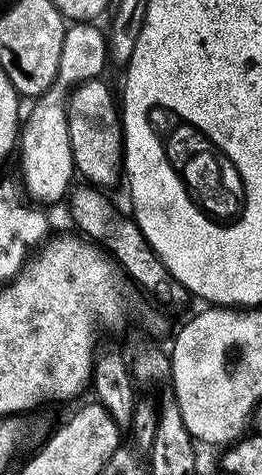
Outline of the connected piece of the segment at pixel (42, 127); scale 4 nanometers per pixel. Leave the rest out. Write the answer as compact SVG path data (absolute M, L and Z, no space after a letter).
M74 23L65 34L62 59L59 64L59 76L56 77L55 84L32 105L34 106L30 116L26 117L19 138L19 158L21 154L21 170L23 172L23 188L26 195L36 203L43 206L55 204L68 197L72 186L73 178L76 177L76 166L74 164L74 154L71 152L70 124L68 100L70 94L83 83L100 79L107 66L108 39L104 31L98 29L99 26L92 23Z

